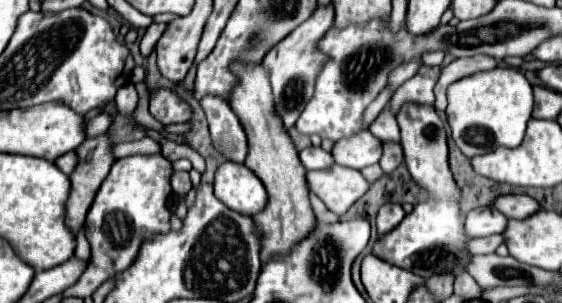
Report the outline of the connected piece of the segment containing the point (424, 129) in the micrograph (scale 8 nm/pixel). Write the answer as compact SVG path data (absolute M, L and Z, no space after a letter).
M408 103L408 107L400 107L400 115L396 117L402 135L402 149L406 167L412 173L418 185L424 185L430 193L426 203L418 203L412 213L408 213L400 225L394 227L392 233L378 237L372 253L378 259L384 259L396 267L402 267L414 275L428 279L430 275L444 271L464 271L464 265L472 259L466 251L466 233L462 223L462 213L458 207L460 191L454 185L450 167L448 167L448 145L446 145L446 129L434 107L416 107L416 103Z

